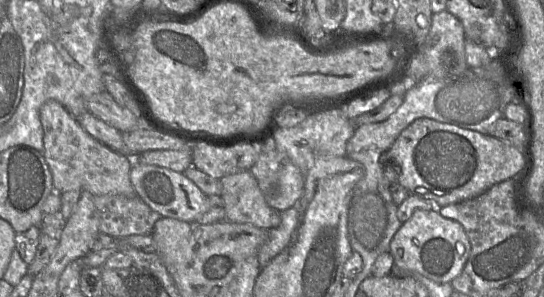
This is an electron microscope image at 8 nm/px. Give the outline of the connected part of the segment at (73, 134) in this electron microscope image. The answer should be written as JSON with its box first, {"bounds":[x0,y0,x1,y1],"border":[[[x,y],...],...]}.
{"bounds":[40,100,137,196],"border":[[[48,100],[40,108],[44,132],[44,158],[52,174],[53,189],[61,194],[86,190],[96,195],[137,196],[130,179],[133,158],[121,155],[90,136],[58,101]]]}

